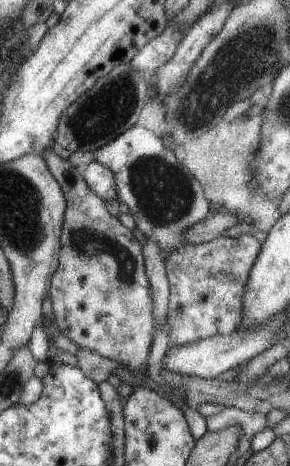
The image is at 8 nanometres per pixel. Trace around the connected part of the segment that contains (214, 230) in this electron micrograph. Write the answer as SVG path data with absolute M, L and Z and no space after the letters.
M221 209L220 212L210 214L201 221L194 223L191 228L187 228L184 237L187 244L202 244L211 241L213 238L223 236L227 228L241 222L238 216Z

